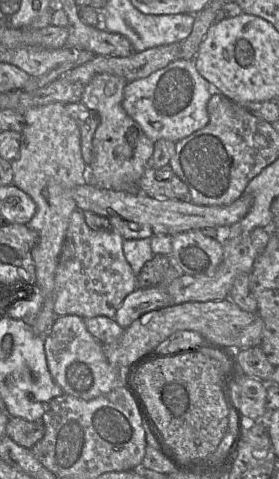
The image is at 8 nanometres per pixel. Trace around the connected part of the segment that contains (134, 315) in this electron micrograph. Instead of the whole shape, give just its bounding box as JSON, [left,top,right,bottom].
[114,264,185,329]

